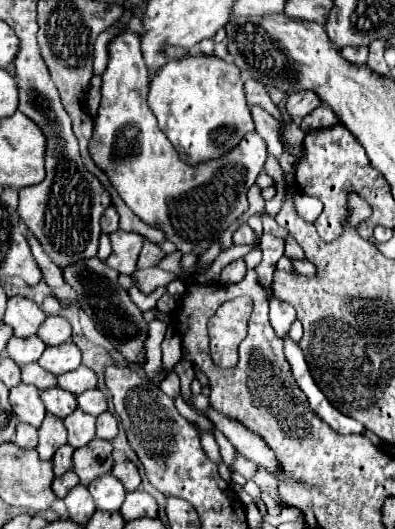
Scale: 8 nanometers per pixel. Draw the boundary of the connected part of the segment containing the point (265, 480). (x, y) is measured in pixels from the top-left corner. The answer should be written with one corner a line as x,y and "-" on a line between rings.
258,466
258,470
256,470
256,474
254,474
254,478
252,478
252,480
260,486
260,490
262,490
262,492
268,492
270,496
274,496
274,498
282,504
282,500
278,498
278,492
276,492
276,488
278,488
276,484
278,484
278,482
276,482
276,478
274,478
266,468

